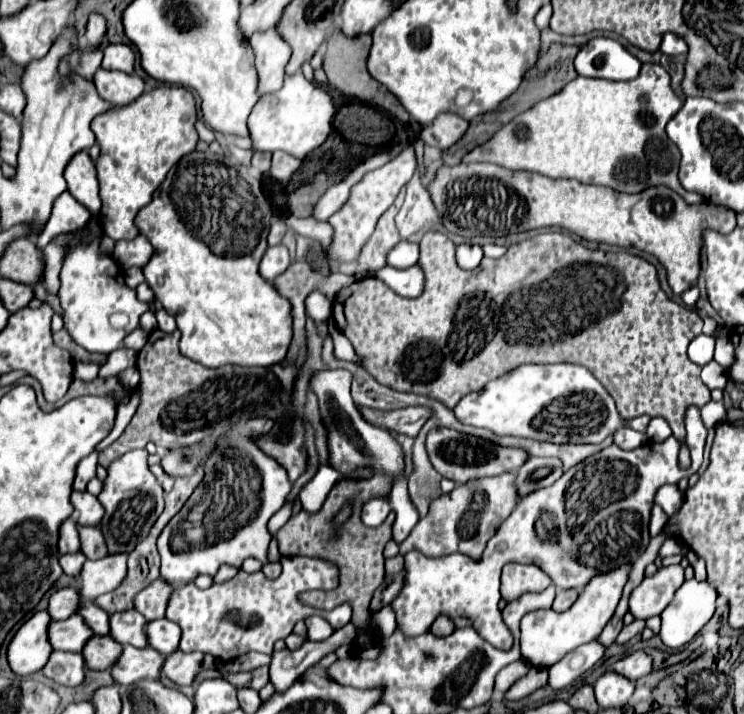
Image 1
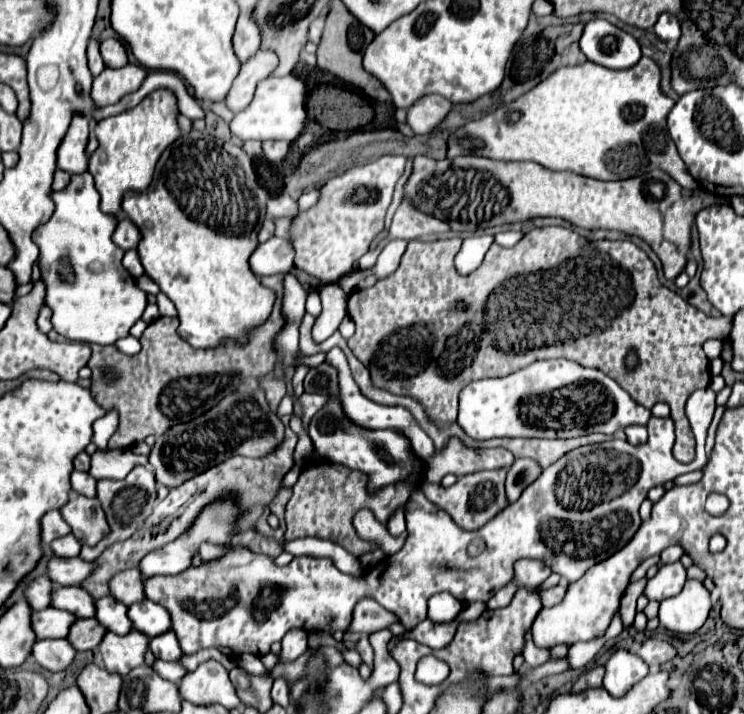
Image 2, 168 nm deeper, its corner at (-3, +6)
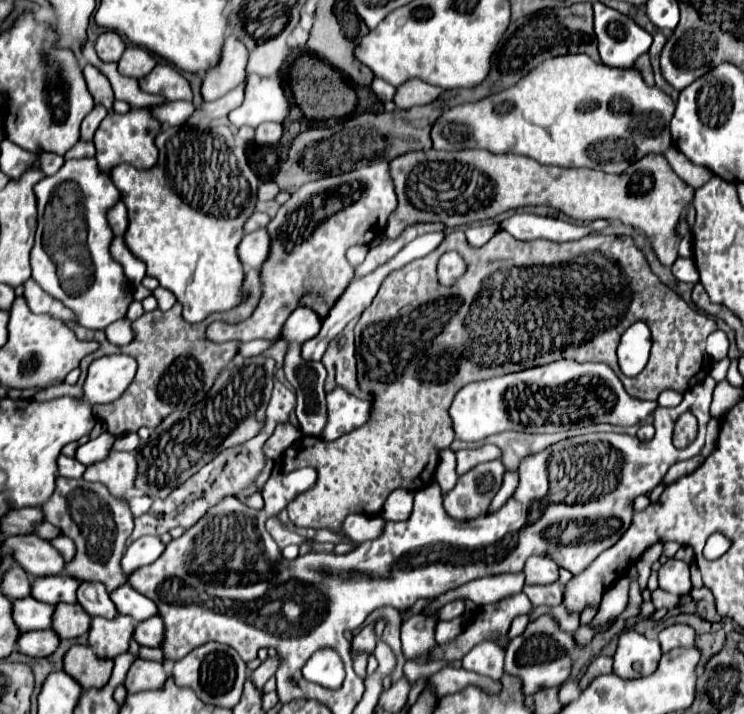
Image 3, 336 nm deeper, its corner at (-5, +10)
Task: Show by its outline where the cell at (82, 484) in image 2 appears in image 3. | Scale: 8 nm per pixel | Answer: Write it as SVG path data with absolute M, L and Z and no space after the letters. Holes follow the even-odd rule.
M59 455L59 459L57 459L57 471L59 471L61 477L81 479L85 469L87 469L87 467L81 465L77 459L71 459L71 457L65 457L65 455Z

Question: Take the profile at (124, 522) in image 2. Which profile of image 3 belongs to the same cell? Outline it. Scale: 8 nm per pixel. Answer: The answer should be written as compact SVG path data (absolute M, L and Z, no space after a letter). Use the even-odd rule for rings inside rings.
M111 451L111 457L87 467L83 479L99 481L107 485L107 489L115 495L125 499L125 491L133 487L135 481L137 461L133 453L127 451Z

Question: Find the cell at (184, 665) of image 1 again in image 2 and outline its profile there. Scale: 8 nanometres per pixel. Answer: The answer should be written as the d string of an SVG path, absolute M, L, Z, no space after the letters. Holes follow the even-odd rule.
M167 631L159 637L153 637L149 643L149 649L155 653L157 659L173 661L173 663L179 663L179 659L185 655L185 653L181 653L181 647L177 645L177 637L173 631Z

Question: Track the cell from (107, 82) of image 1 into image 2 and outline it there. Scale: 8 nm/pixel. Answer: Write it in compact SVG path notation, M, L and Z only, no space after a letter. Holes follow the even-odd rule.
M125 65L121 69L103 69L93 79L91 97L97 107L113 105L121 97L137 91L147 77L147 71L141 65Z

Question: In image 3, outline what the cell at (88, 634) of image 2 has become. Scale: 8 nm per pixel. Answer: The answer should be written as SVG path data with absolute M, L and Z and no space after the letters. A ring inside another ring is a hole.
M55 605L55 613L51 617L51 629L61 637L61 639L73 639L89 631L91 617L83 611L81 605Z

